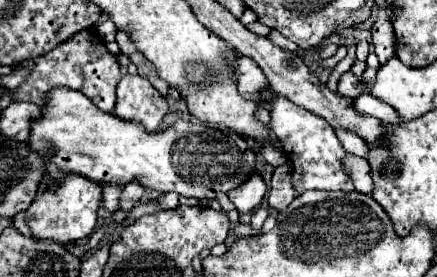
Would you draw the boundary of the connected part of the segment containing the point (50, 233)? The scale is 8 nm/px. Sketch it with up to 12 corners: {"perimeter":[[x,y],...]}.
{"perimeter":[[68,173],[24,219],[38,239],[70,243],[96,225],[102,185]]}

